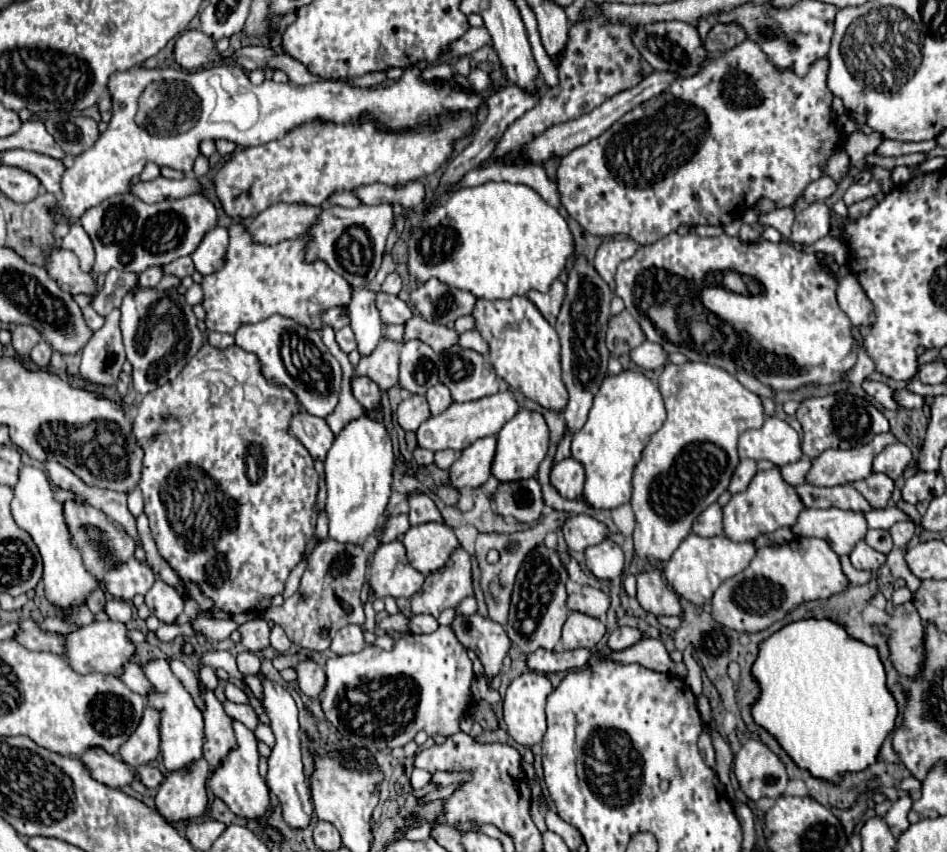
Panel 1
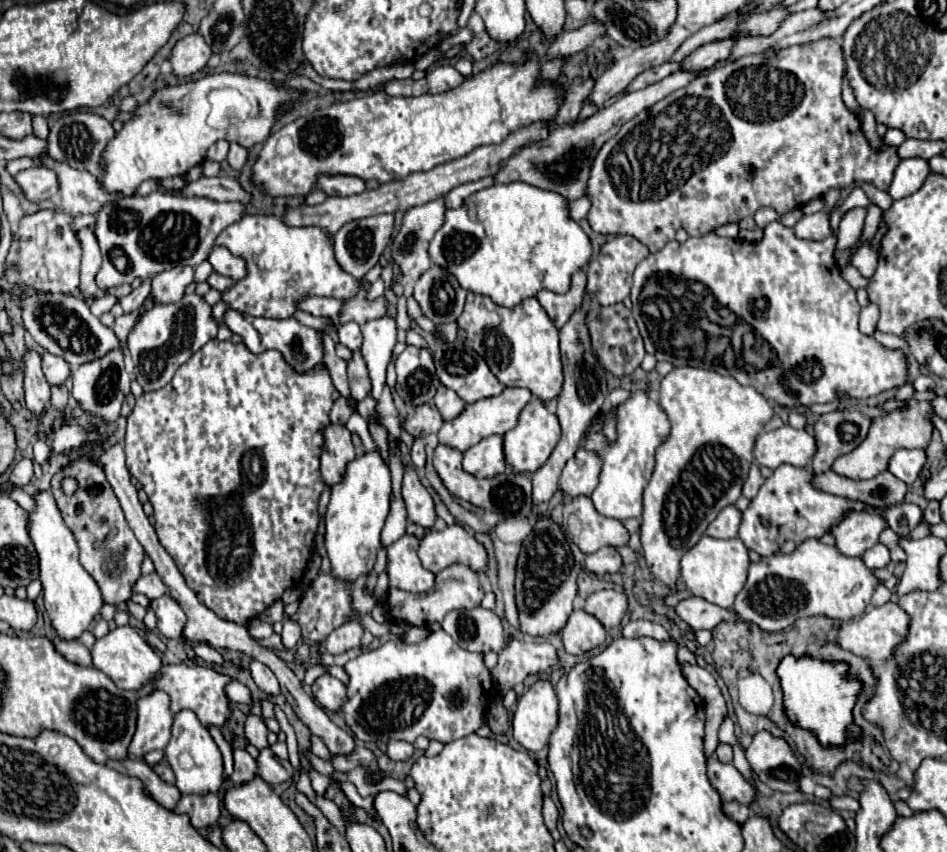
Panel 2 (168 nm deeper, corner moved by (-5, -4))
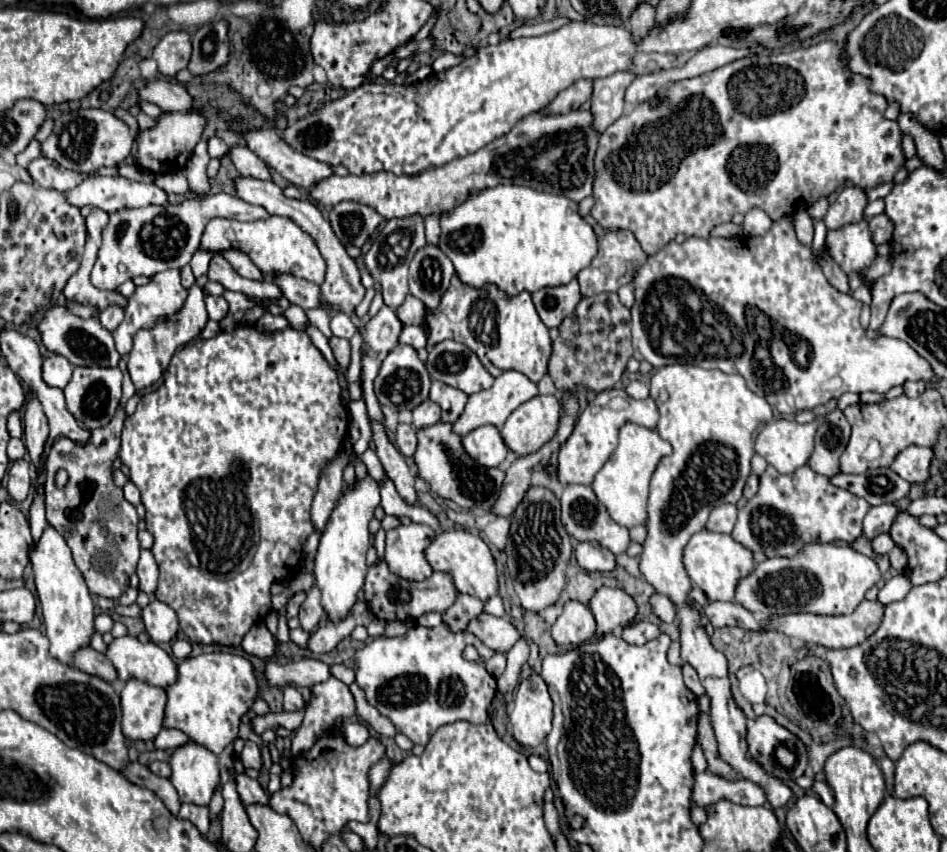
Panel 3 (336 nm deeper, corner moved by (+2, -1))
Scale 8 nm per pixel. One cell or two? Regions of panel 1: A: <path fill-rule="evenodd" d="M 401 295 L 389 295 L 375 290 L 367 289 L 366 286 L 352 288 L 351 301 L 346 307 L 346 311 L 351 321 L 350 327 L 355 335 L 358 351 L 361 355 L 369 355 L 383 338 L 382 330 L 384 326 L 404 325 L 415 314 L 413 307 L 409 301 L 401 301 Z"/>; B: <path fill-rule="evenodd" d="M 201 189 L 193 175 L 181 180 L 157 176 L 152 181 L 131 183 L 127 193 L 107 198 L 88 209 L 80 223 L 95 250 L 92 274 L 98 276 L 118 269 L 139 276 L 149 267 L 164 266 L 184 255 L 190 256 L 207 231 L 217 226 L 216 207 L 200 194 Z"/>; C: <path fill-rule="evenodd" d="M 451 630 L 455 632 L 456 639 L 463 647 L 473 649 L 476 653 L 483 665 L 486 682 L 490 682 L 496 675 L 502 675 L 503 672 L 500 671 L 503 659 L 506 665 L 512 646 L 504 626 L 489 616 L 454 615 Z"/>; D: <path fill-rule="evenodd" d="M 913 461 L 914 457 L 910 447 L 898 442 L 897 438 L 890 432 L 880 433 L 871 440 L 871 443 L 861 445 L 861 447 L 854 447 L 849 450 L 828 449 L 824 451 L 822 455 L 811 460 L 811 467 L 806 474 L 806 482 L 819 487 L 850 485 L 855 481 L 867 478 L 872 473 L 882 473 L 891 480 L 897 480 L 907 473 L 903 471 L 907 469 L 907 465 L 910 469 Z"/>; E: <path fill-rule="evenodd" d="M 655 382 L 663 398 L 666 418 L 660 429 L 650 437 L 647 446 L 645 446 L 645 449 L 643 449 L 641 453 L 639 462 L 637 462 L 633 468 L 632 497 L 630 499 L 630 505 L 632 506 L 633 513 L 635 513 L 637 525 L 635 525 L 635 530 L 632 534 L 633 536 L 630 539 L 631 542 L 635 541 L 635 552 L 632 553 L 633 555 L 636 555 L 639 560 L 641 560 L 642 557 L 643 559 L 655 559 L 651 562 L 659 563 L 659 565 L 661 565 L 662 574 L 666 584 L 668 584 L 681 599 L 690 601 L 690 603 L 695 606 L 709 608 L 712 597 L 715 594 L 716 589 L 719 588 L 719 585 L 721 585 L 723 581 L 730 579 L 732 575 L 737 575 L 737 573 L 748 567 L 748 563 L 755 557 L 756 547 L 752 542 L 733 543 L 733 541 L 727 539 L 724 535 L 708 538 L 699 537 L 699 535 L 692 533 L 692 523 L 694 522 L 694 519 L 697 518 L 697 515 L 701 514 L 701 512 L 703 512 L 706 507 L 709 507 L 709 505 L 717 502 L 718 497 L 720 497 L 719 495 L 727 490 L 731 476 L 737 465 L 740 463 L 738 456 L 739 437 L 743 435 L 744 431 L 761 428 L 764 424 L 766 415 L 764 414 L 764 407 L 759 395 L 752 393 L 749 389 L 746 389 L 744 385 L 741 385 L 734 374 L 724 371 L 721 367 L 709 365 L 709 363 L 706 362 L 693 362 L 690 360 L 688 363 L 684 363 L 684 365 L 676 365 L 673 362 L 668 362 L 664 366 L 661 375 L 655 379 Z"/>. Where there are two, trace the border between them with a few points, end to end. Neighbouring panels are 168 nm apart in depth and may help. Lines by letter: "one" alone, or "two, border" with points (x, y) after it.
A: two, border (377, 293), (375, 296), (375, 306), (384, 325)
B: two, border (128, 192), (145, 202), (180, 198), (191, 193), (199, 194)
C: one
D: two, border (897, 442), (887, 444), (873, 458), (871, 463), (872, 472)
E: two, border (691, 531), (675, 549), (661, 565)

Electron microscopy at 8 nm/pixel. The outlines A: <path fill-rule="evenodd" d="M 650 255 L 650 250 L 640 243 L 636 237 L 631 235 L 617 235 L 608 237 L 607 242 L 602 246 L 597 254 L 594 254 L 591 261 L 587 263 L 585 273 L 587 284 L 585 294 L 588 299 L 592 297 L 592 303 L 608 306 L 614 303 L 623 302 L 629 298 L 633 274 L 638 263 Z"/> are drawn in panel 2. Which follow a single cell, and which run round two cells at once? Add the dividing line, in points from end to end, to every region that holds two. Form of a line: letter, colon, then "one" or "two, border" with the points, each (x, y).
A: one

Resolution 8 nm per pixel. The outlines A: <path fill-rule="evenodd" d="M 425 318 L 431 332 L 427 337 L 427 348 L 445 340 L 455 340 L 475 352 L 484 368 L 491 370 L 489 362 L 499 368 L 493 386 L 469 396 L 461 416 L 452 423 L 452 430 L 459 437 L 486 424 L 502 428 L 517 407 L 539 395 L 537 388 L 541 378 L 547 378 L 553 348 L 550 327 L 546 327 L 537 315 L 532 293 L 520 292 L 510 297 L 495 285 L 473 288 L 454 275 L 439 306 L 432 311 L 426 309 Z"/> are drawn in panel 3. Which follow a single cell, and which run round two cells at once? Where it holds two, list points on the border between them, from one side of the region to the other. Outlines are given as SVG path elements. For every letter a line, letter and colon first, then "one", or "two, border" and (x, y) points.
A: two, border (499, 372), (514, 369), (524, 373), (533, 382), (539, 384)

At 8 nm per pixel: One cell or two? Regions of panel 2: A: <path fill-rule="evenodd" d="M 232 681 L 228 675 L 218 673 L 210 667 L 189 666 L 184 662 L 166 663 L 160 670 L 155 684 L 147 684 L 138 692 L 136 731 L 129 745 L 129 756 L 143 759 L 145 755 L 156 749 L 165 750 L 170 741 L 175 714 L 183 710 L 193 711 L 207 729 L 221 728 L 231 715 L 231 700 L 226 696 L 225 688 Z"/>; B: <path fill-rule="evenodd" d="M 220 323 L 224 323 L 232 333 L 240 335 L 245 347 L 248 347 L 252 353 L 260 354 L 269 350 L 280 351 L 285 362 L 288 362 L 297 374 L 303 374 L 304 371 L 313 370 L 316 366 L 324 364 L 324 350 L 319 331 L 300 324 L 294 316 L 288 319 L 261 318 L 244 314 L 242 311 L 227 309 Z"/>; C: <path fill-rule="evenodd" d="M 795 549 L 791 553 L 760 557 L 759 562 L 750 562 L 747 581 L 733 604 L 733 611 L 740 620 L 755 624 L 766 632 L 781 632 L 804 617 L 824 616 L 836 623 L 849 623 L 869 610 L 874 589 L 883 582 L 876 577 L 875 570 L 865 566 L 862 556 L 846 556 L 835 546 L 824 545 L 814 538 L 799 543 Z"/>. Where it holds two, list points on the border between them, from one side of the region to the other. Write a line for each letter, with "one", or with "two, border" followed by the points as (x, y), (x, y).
A: two, border (138, 695), (147, 694), (153, 689), (163, 690), (168, 695), (170, 709), (174, 714)
B: one
C: one

